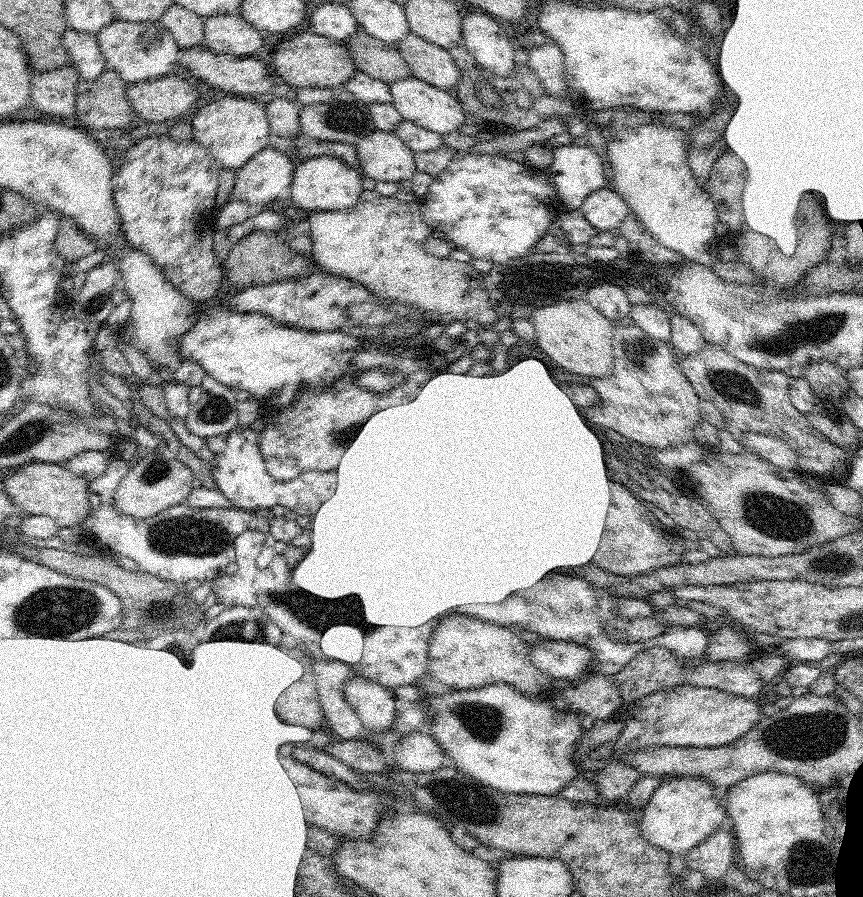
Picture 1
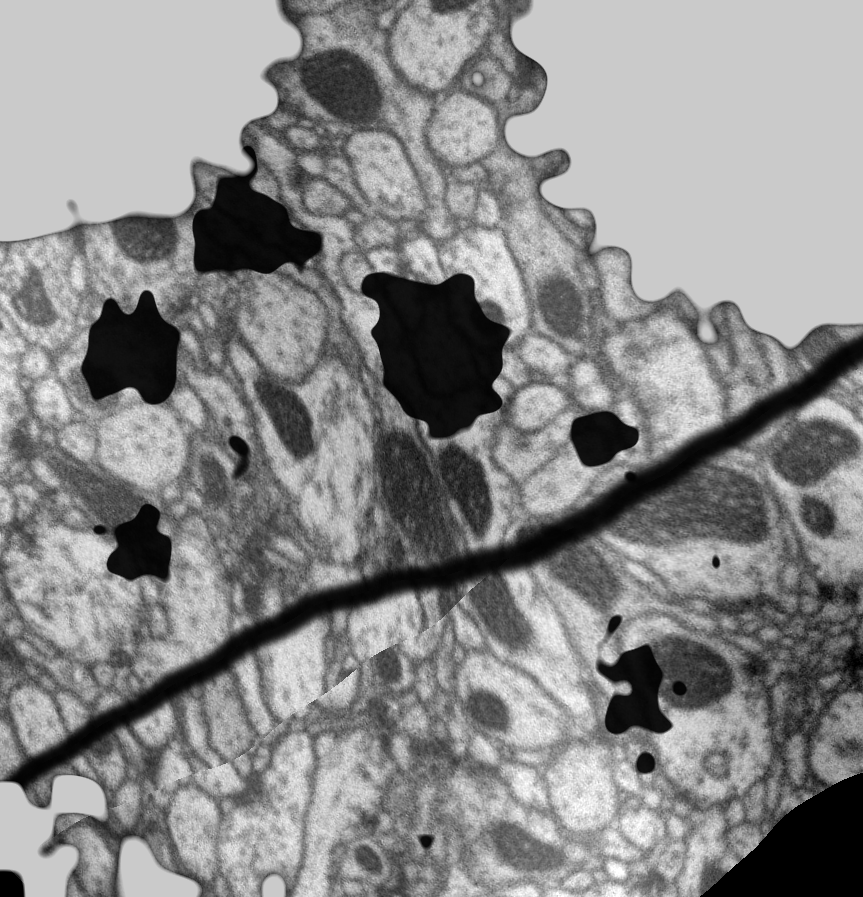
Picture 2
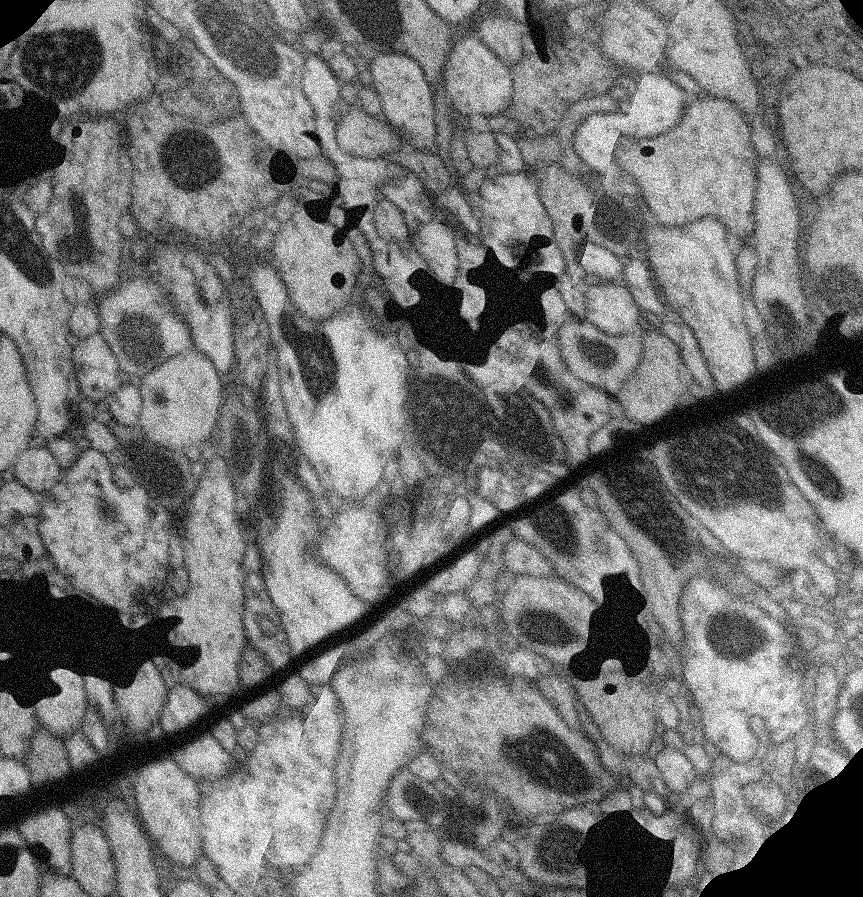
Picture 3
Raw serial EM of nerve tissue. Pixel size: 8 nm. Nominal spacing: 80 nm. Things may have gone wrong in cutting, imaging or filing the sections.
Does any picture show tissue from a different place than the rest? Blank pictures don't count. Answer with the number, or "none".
none

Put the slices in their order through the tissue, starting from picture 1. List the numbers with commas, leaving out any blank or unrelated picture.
1, 2, 3

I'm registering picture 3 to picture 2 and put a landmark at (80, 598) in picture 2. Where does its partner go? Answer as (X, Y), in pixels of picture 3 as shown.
(116, 552)

